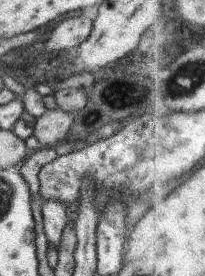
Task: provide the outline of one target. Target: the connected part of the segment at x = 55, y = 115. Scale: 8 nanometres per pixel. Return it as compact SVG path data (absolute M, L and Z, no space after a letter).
M53 108L52 110L45 110L38 118L36 118L33 127L32 136L38 141L39 147L53 147L59 141L68 138L70 127L74 121L74 113Z

